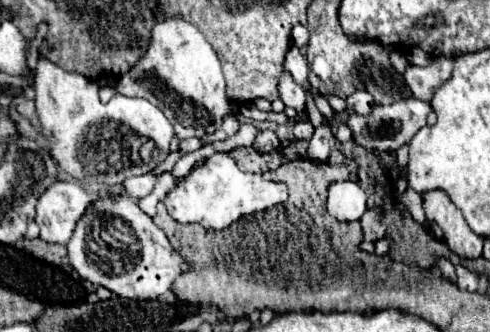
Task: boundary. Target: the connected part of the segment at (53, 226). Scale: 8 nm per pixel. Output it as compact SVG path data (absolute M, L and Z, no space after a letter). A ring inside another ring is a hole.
M72 182L52 184L36 204L36 222L40 224L40 238L50 244L66 244L74 232L76 222L86 208L98 198Z

